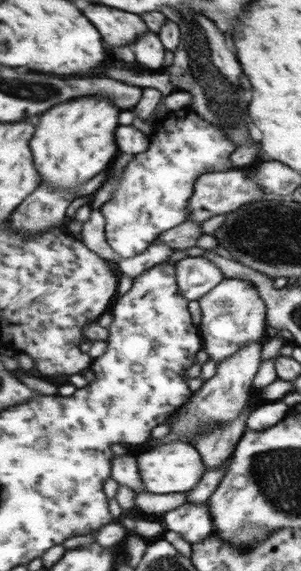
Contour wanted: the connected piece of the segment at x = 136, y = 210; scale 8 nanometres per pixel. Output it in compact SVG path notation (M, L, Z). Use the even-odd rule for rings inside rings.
M193 106L179 112L189 112L189 116L171 116L169 120L173 120L173 124L169 124L169 128L161 124L161 130L153 136L151 150L128 164L123 186L119 186L115 198L102 208L108 221L109 242L125 258L142 255L167 231L188 222L191 199L203 175L238 168L233 156L239 144L225 134L225 128L205 120ZM159 142L163 146L159 146Z

